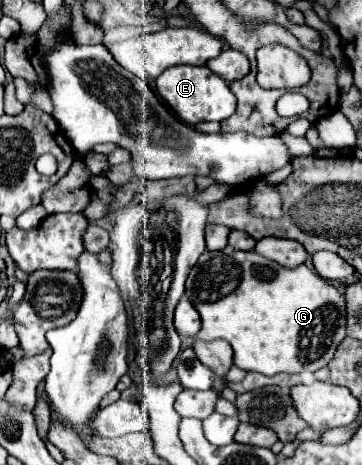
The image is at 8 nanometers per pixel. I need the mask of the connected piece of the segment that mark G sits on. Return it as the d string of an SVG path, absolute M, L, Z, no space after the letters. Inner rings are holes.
M227 245L221 251L205 251L199 257L187 277L185 295L201 315L201 331L197 333L197 339L229 341L235 351L235 365L243 371L257 371L269 377L283 371L313 373L329 365L335 349L345 339L345 297L307 265L287 269L275 261L257 255L255 251L239 251Z

